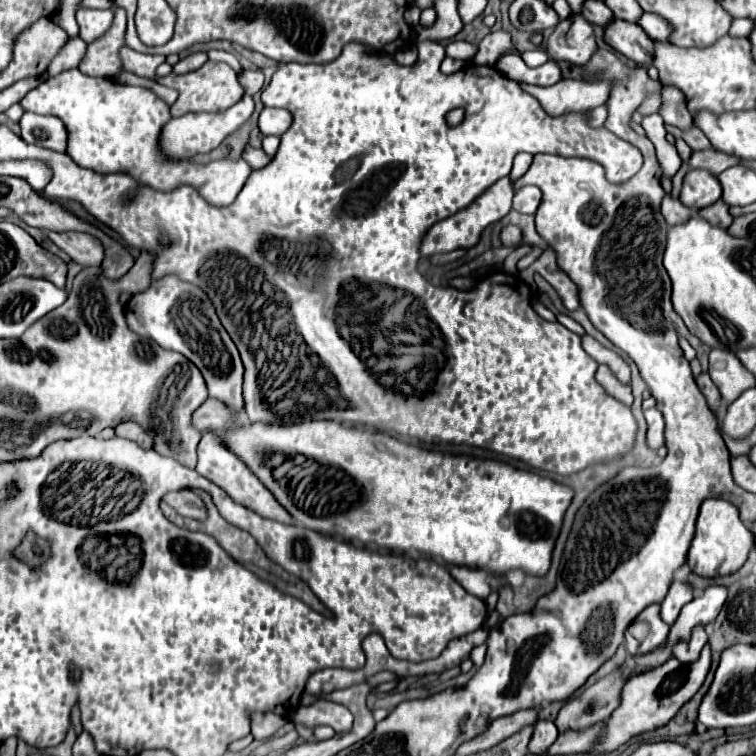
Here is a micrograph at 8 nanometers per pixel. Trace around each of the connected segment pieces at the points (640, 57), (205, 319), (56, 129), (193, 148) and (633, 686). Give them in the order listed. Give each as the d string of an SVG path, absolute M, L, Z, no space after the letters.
M615 19L613 27L605 27L605 41L637 65L653 63L653 41L635 23L621 23L621 19Z
M169 275L165 279L151 281L149 291L133 295L125 307L125 317L133 331L157 341L163 349L173 349L185 355L201 371L209 389L209 397L219 399L231 409L233 417L229 427L245 425L241 395L243 363L235 343L219 323L213 305L203 291L199 291L191 283L179 281L175 275Z
M23 113L21 121L21 139L31 145L39 145L53 151L67 149L67 129L59 117Z
M244 95L239 103L229 107L221 115L209 115L209 113L187 113L183 117L171 119L161 131L161 145L169 155L173 157L195 157L197 153L209 153L211 149L218 147L218 142L222 142L227 136L234 133L245 125L245 121L251 117L254 111L254 101L251 96Z
M707 643L703 647L699 659L693 663L685 665L685 663L679 663L675 657L671 657L667 663L663 663L663 667L651 669L647 673L633 677L625 685L623 701L617 707L617 711L613 711L613 715L609 717L605 733L603 733L601 741L597 743L597 747L593 749L593 755L609 753L609 751L617 749L619 745L623 745L625 741L629 741L631 737L665 725L681 709L681 705L685 705L699 691L699 687L703 685L703 681L709 673L709 667L711 667L711 647Z

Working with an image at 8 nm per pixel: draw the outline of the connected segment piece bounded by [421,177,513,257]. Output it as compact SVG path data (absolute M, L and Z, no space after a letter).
M501 177L485 193L481 193L467 209L463 209L463 211L447 217L447 219L435 223L429 229L429 233L425 235L425 239L423 239L421 255L431 257L431 255L437 255L437 253L451 253L455 249L469 249L469 247L473 247L479 241L479 235L481 235L481 231L487 225L503 219L511 211L511 199L513 199L511 179L509 177Z

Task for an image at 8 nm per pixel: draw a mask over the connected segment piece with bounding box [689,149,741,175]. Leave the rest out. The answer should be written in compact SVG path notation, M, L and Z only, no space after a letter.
M693 151L691 159L689 159L689 167L691 169L707 169L713 175L719 175L721 171L725 171L731 165L741 163L739 159L729 159L729 155L721 155L719 151Z

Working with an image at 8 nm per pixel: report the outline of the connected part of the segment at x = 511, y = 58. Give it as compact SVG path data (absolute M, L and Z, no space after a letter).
M507 53L507 55L503 55L503 57L497 61L497 67L499 67L499 71L503 71L507 77L513 75L513 77L517 77L519 81L529 81L531 69L525 65L525 61L521 59L521 55L517 55L517 53Z

